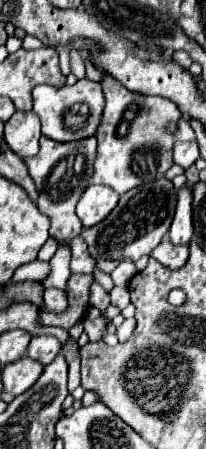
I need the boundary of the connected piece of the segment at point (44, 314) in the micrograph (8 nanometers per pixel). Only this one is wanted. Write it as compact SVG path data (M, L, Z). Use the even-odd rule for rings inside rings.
M71 275L69 287L67 287L69 309L63 315L55 315L43 307L41 309L41 323L43 325L59 325L69 331L79 319L83 319L83 313L87 311L91 281L93 281L93 275Z

